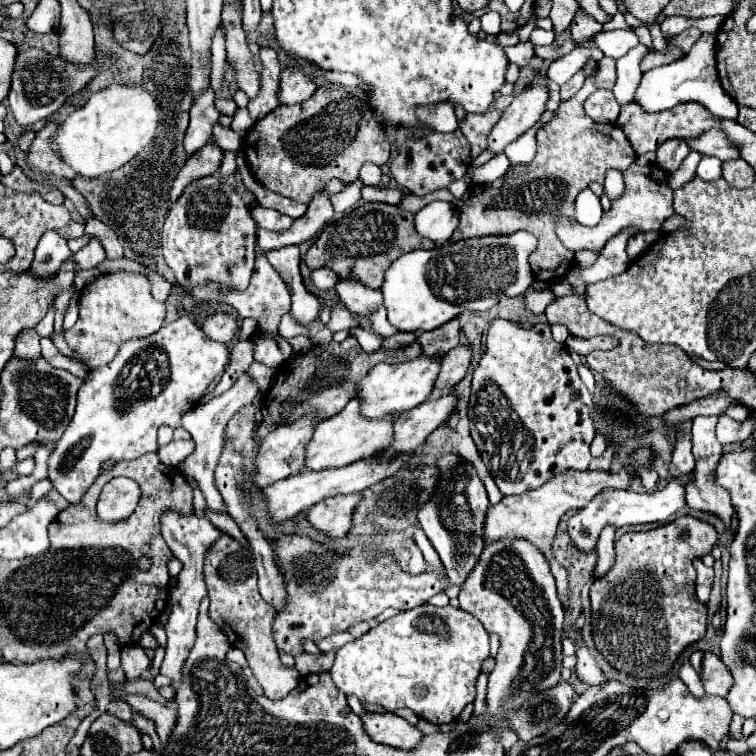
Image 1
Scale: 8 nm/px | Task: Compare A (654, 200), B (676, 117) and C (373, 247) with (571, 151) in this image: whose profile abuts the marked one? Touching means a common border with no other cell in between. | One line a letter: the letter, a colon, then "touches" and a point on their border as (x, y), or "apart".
A: touches (557, 235)
B: touches (626, 138)
C: touches (406, 210)

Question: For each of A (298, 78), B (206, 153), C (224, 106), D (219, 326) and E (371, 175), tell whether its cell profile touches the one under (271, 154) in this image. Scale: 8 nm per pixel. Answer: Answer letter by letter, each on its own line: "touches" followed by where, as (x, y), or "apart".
A: touches (302, 101)
B: apart
C: apart
D: apart
E: touches (368, 162)

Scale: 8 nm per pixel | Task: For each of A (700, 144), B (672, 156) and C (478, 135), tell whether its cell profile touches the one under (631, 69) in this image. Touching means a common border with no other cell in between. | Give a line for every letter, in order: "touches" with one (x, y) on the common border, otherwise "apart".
A: apart
B: apart
C: apart

